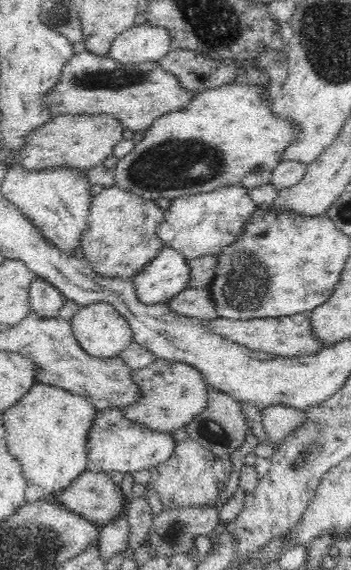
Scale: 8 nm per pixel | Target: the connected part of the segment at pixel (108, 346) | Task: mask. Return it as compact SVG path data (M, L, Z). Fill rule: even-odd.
M109 303L81 306L74 316L70 321L74 336L88 355L116 357L133 342L128 321Z

